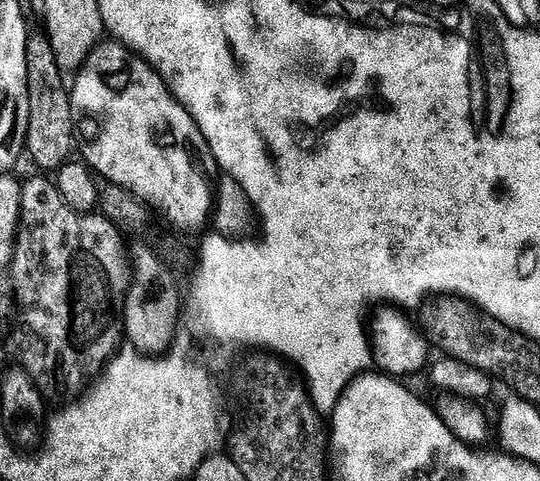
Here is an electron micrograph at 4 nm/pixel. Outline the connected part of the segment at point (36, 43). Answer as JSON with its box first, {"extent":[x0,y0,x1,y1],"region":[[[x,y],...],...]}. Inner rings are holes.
{"extent":[24,32,75,173],"region":[[[44,32],[32,37],[31,42],[24,46],[26,69],[26,99],[25,99],[25,124],[27,126],[24,137],[26,156],[29,155],[34,165],[45,173],[58,170],[67,160],[71,147],[71,135],[75,133],[73,113],[68,102],[51,87],[58,77],[59,72],[55,66],[55,56],[52,47]]]}

